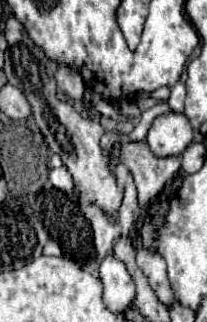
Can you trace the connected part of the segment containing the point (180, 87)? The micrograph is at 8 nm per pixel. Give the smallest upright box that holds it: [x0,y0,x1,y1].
[168,81,186,113]

